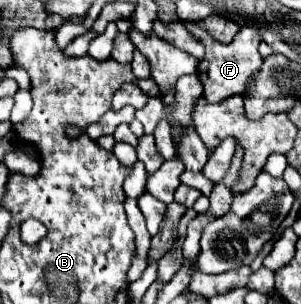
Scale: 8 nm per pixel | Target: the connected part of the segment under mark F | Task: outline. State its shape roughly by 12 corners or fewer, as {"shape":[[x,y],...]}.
{"shape":[[184,23],[204,43],[198,65],[202,96],[220,103],[246,95],[262,65],[254,27],[232,43],[214,41],[196,23]]}

